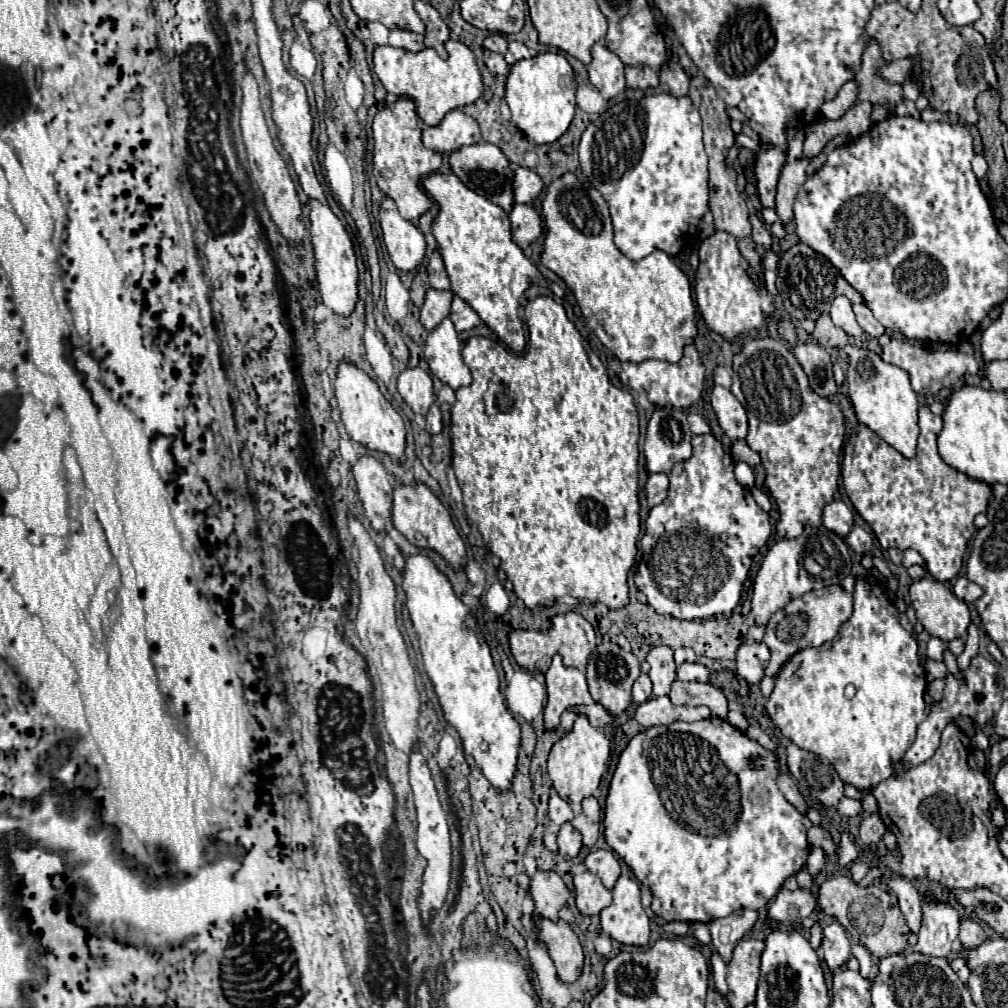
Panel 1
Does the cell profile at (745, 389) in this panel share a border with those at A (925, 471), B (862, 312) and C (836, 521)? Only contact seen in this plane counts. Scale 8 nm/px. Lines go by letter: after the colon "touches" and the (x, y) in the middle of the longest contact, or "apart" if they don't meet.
A: touches (840, 469)
B: apart
C: touches (822, 510)

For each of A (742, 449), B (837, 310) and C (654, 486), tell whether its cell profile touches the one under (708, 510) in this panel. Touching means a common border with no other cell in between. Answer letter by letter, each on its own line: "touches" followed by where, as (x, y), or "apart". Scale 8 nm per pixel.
A: touches (731, 455)
B: apart
C: touches (667, 492)

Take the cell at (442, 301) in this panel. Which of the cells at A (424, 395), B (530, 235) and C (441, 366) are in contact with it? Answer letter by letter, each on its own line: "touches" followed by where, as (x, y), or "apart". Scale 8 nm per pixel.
A: apart
B: apart
C: touches (439, 323)

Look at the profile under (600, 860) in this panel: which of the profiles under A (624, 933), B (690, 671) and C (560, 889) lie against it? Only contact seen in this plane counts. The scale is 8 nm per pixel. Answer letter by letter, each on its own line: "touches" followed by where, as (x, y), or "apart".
A: touches (617, 881)
B: apart
C: apart

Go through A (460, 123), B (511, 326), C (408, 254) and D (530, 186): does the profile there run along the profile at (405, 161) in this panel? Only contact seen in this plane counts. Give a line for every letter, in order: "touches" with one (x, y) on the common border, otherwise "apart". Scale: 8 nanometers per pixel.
A: touches (425, 145)
B: touches (425, 189)
C: touches (398, 210)
D: apart

